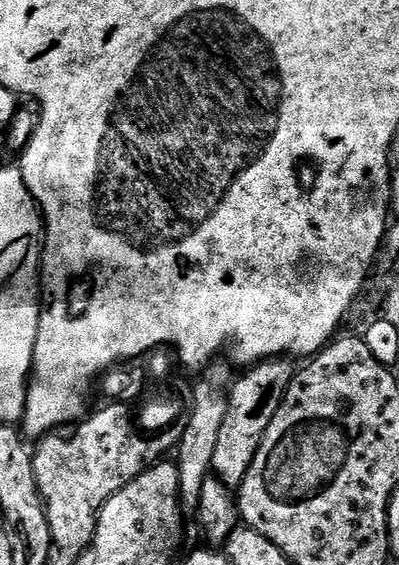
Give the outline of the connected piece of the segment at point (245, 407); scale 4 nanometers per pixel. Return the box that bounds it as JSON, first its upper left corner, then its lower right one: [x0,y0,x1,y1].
[211,356,294,488]

